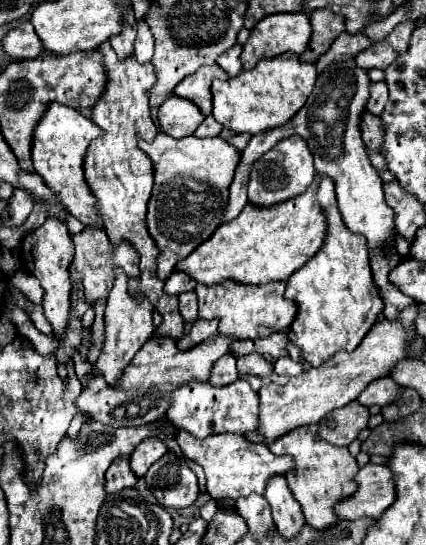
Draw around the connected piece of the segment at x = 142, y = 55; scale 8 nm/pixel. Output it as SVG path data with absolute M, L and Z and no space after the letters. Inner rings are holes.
M146 21L138 23L138 37L136 37L134 47L136 47L134 57L136 57L138 63L148 63L152 59L152 55L154 55L154 37L152 37L150 27L148 27Z

